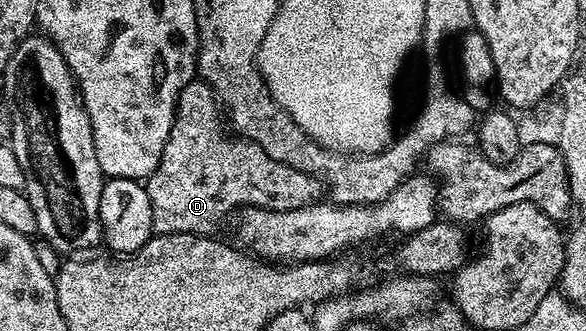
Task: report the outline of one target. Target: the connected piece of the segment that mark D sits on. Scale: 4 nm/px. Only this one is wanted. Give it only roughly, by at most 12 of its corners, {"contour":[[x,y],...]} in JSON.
{"contour":[[201,78],[144,187],[158,234],[319,203],[317,176],[225,136]]}

